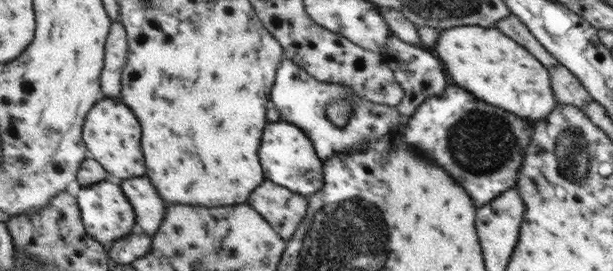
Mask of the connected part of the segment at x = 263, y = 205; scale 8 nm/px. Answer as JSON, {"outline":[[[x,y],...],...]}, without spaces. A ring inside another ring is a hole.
{"outline":[[[270,180],[253,191],[248,203],[261,212],[286,241],[294,237],[309,210],[309,197]]]}

